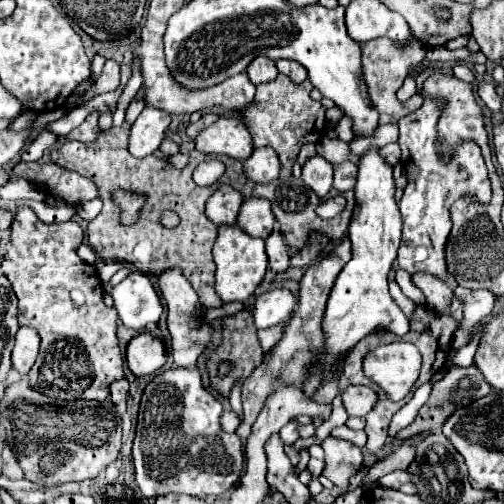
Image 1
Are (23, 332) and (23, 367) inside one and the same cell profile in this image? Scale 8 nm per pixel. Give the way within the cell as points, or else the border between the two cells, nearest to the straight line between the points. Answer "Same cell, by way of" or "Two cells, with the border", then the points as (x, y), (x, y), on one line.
Same cell, by way of (19, 351)

